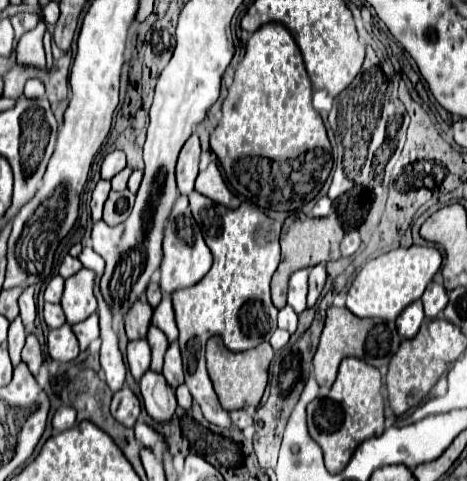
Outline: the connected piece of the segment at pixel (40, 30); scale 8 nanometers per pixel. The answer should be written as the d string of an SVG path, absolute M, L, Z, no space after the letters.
M40 22L32 32L24 34L16 46L16 54L18 54L18 62L20 64L30 64L36 68L44 68L46 66L46 56L44 56L44 48L42 48L42 36L46 32L46 25Z

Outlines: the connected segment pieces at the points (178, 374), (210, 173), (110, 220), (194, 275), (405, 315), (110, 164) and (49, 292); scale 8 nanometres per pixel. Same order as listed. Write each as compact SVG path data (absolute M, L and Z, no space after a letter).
M178 340L170 342L166 356L164 356L164 370L162 370L164 378L168 380L168 384L172 388L176 388L178 384L184 382L184 370L182 370L182 356L180 356L180 348L178 348Z
M210 162L210 166L198 174L196 190L200 194L208 196L210 200L214 200L218 204L224 204L224 206L230 206L230 202L234 198L232 192L228 190L228 186L226 186L216 162Z
M128 190L110 192L110 196L104 204L104 222L110 226L120 224L124 218L128 218L132 206L134 206L134 194L130 194Z
M180 196L172 208L170 222L164 232L162 252L164 252L164 256L162 256L162 264L160 264L160 290L166 294L172 294L180 288L188 288L188 286L200 282L212 266L212 252L208 250L208 246L202 238L202 232L200 232L196 220L192 218L186 196Z
M412 302L410 306L406 306L406 310L402 310L402 314L396 318L396 326L398 326L398 334L402 334L402 338L412 338L420 324L424 320L424 310L422 310L422 302Z
M114 150L114 152L106 154L106 158L102 162L102 178L112 180L122 168L126 168L126 154L122 150Z
M54 276L46 290L44 290L44 300L46 302L54 302L54 304L60 304L60 298L62 298L62 286L64 286L64 278L62 276Z

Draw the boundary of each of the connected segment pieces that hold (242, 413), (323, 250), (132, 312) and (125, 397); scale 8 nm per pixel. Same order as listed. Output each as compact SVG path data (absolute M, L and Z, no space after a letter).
M238 409L230 412L230 418L234 426L238 426L240 430L244 430L246 426L254 423L252 417L245 409Z
M296 214L290 216L284 222L282 228L282 238L280 238L280 246L282 246L282 260L278 270L272 276L272 304L280 310L286 306L286 290L288 290L288 278L300 270L300 268L308 268L308 266L316 266L320 262L330 262L330 260L338 260L340 258L340 242L342 242L344 230L336 218L336 214L330 214L326 218L310 218L306 214Z
M146 300L134 302L126 314L126 336L128 340L138 340L146 336L146 330L152 320L152 306Z
M124 386L122 390L118 390L114 394L110 410L112 410L114 418L118 418L118 422L132 428L140 416L140 400L136 398L136 394L128 386Z

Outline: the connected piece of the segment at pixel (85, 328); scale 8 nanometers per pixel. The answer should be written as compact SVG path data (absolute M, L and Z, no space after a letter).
M96 312L90 314L90 318L74 324L72 330L74 330L74 334L76 334L78 342L80 342L80 350L86 350L88 344L98 338L98 314Z

